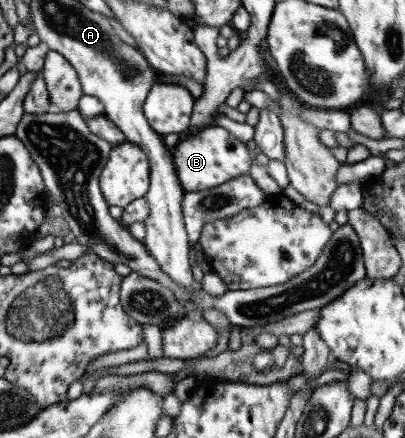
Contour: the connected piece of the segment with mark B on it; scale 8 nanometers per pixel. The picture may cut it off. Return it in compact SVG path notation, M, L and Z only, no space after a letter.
M212 124L195 130L192 134L181 135L170 154L182 190L198 192L211 189L231 178L248 173L250 154L254 152L248 150L246 145L224 128Z

